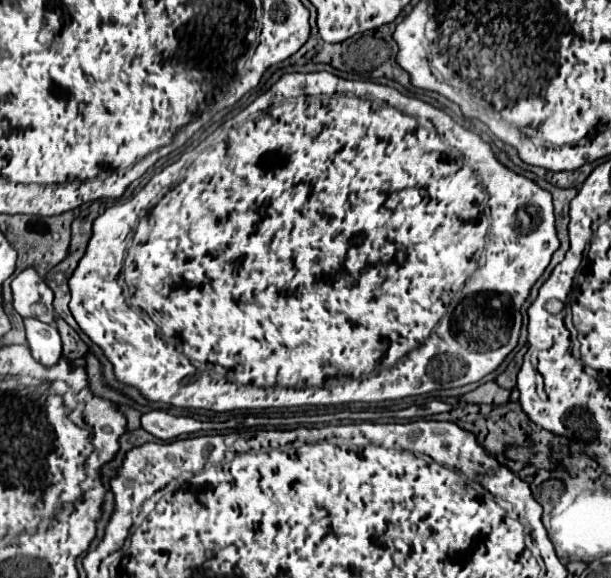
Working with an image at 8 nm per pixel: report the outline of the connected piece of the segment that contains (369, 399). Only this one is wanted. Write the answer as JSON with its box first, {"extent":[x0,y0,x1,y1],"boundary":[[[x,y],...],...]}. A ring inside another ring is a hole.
{"extent":[69,71,559,413],"boundary":[[[327,71],[295,72],[283,75],[267,93],[231,117],[221,139],[207,139],[193,151],[183,153],[179,161],[153,175],[129,201],[109,207],[93,221],[93,235],[85,255],[69,279],[69,309],[81,331],[101,347],[113,365],[115,379],[127,387],[135,387],[147,401],[219,413],[299,405],[378,403],[437,389],[463,387],[495,371],[515,349],[521,331],[521,307],[557,249],[559,239],[551,193],[533,179],[517,175],[499,163],[493,149],[477,133],[455,123],[445,111],[421,99],[401,95],[389,85],[349,81]],[[483,251],[485,265],[479,267]],[[121,271],[127,297],[117,283]],[[467,279],[471,279],[473,289],[481,291],[481,295],[461,295]]]}

